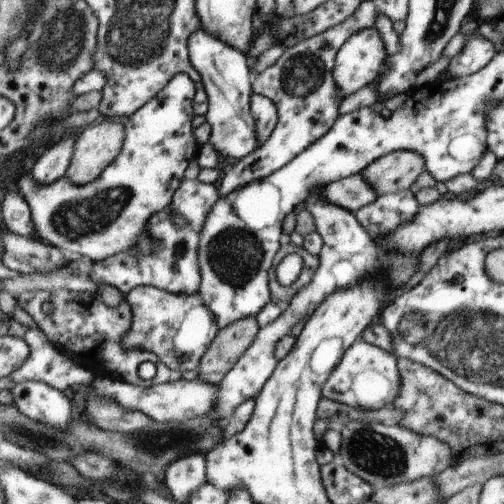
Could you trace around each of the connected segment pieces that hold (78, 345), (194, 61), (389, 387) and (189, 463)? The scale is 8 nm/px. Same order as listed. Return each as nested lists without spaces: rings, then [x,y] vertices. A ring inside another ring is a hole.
[[[56,289],[53,291],[35,290],[16,295],[16,302],[31,317],[40,330],[43,330],[49,341],[61,352],[73,352],[75,362],[83,364],[86,368],[94,369],[100,377],[110,377],[113,380],[125,381],[131,385],[149,388],[160,383],[181,381],[186,379],[195,381],[199,371],[175,371],[164,364],[157,355],[148,351],[122,348],[122,336],[131,329],[134,313],[130,303],[124,298],[117,308],[107,306],[95,293],[66,291]],[[51,302],[53,311],[50,316],[43,312],[43,304]],[[143,362],[155,364],[156,374],[150,380],[141,380],[139,366]]]
[[[202,26],[188,41],[191,65],[202,74],[208,95],[209,107],[206,122],[211,126],[211,144],[225,158],[241,161],[259,147],[258,125],[252,114],[254,96],[253,75],[248,56],[223,42],[216,35],[206,32]]]
[[[359,340],[351,344],[351,349],[339,367],[335,368],[322,394],[327,399],[344,403],[351,408],[379,411],[393,404],[399,390],[401,390],[400,374],[394,354]]]
[[[192,453],[175,460],[165,472],[165,483],[175,500],[189,503],[190,495],[208,483],[208,458],[205,453]]]

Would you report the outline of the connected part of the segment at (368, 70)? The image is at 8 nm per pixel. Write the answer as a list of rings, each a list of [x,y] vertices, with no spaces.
[[[375,26],[355,32],[338,53],[334,80],[341,96],[352,96],[375,80],[386,53]]]

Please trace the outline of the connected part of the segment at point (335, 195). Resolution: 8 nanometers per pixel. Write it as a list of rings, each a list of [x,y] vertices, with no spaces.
[[[359,173],[329,184],[322,190],[322,196],[330,204],[341,206],[353,214],[377,197]]]

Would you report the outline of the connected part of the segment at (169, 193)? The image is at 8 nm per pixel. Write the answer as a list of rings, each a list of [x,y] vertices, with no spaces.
[[[186,73],[176,75],[170,84],[150,103],[145,104],[134,116],[129,117],[126,126],[126,140],[119,157],[93,183],[84,186],[73,185],[67,178],[45,187],[37,185],[30,173],[17,181],[19,192],[25,196],[32,209],[35,227],[43,242],[57,246],[69,255],[81,255],[97,263],[119,253],[136,251],[149,255],[153,246],[149,222],[155,214],[170,208],[175,192],[186,177],[191,160],[197,158],[200,148],[193,135],[191,120],[195,115],[194,99],[196,85]]]

